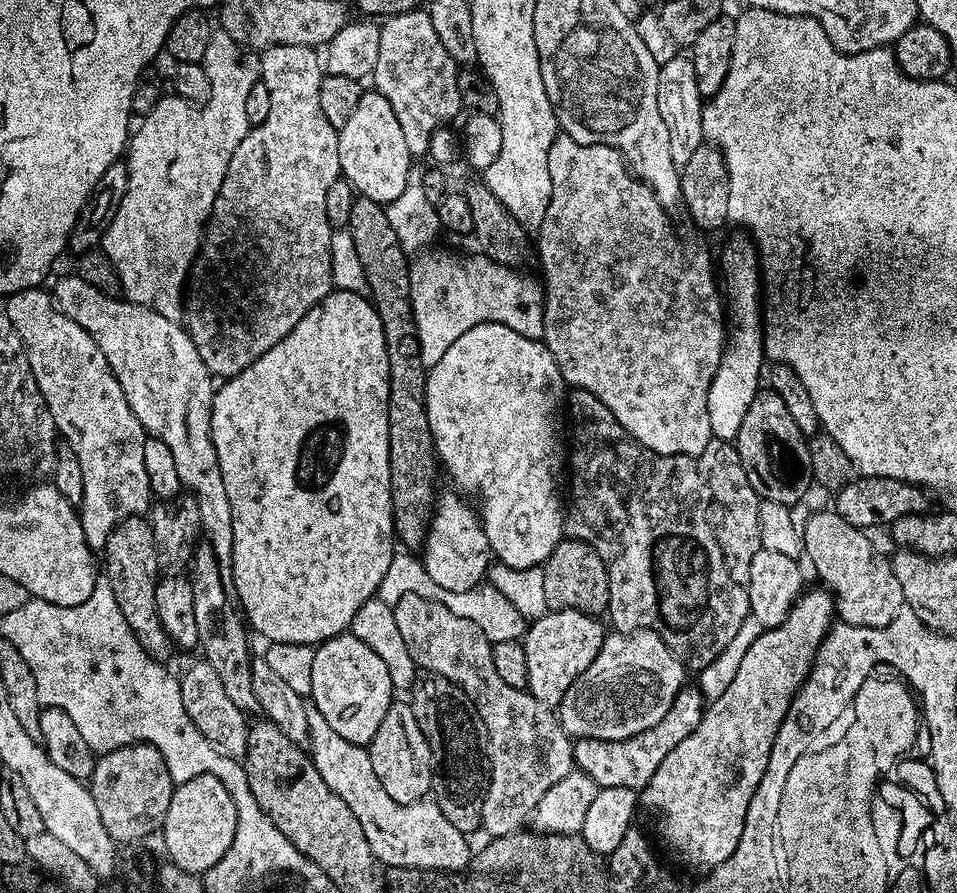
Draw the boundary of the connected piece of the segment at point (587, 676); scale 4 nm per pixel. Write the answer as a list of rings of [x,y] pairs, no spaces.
[[[641,630],[638,632],[617,632],[605,635],[602,650],[598,658],[586,666],[586,670],[566,690],[562,702],[558,705],[558,719],[562,730],[569,738],[598,738],[599,740],[621,740],[650,726],[658,726],[659,720],[670,710],[674,698],[685,687],[686,669],[680,659],[666,646],[666,642],[657,632]]]

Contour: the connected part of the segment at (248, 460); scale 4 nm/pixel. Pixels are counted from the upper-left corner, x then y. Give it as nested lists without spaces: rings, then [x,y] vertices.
[[[333,290],[305,314],[302,322],[298,322],[298,326],[294,326],[294,330],[290,330],[290,334],[286,334],[278,346],[270,346],[262,358],[246,366],[246,370],[238,375],[227,377],[221,384],[224,385],[221,388],[219,385],[212,397],[210,430],[214,450],[218,454],[218,466],[222,470],[222,482],[226,482],[226,494],[232,507],[234,550],[230,584],[231,587],[232,584],[236,587],[235,599],[239,611],[250,625],[251,631],[255,635],[257,632],[258,635],[265,636],[265,641],[319,646],[351,629],[354,614],[358,614],[362,602],[373,599],[379,593],[382,577],[386,575],[394,551],[388,437],[390,366],[386,358],[386,338],[376,308],[367,295]]]

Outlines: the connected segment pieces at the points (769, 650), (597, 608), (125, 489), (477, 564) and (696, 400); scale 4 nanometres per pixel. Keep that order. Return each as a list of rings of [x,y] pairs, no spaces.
[[[820,586],[809,587],[778,627],[761,631],[760,636],[754,638],[750,650],[746,650],[742,663],[738,665],[734,682],[730,682],[723,694],[705,707],[694,734],[690,734],[690,738],[682,738],[682,742],[678,742],[678,746],[674,746],[674,750],[662,758],[662,766],[654,770],[654,778],[650,778],[650,782],[639,793],[639,807],[653,812],[652,820],[661,838],[682,859],[697,864],[703,870],[711,870],[720,868],[722,862],[726,862],[726,858],[738,850],[738,838],[742,838],[742,826],[746,826],[746,810],[750,806],[750,798],[754,798],[758,782],[762,782],[762,774],[766,774],[774,738],[786,718],[786,710],[795,698],[796,691],[808,677],[816,652],[833,623],[834,601],[831,592]]]
[[[561,539],[560,543],[554,546],[554,550],[550,553],[548,559],[544,561],[542,567],[545,572],[543,575],[543,593],[546,596],[548,610],[553,612],[578,610],[586,613],[588,616],[595,617],[607,613],[608,599],[610,598],[610,582],[606,574],[606,566],[602,562],[602,558],[598,558],[598,550],[594,550],[594,546],[590,546],[581,540]]]
[[[39,287],[13,292],[6,300],[8,317],[18,334],[30,370],[38,382],[38,390],[42,390],[42,398],[54,418],[57,433],[62,437],[63,443],[69,444],[74,454],[78,454],[78,462],[82,462],[82,502],[78,506],[82,534],[86,534],[86,542],[91,548],[100,550],[118,522],[122,522],[127,516],[144,516],[153,503],[154,493],[146,474],[143,454],[146,433],[134,410],[130,410],[126,394],[122,394],[122,386],[118,386],[118,378],[114,378],[94,338],[90,338],[90,334],[82,330],[78,322],[66,318],[66,314],[62,314],[56,307],[51,295],[44,291],[43,287]]]
[[[452,492],[445,496],[443,493],[437,499],[436,513],[428,527],[428,537],[424,539],[422,559],[426,574],[430,574],[430,578],[442,586],[442,590],[457,592],[470,590],[487,577],[490,549],[477,509],[473,505],[471,508],[463,495]]]
[[[558,134],[554,138],[554,142],[550,146],[550,154],[548,155],[548,169],[550,170],[550,186],[552,187],[552,197],[550,198],[550,206],[546,206],[546,214],[542,218],[538,235],[540,235],[540,268],[544,271],[544,280],[542,279],[542,299],[544,302],[544,345],[550,350],[550,354],[554,354],[554,362],[558,362],[558,370],[562,374],[565,385],[572,388],[581,388],[590,394],[594,394],[602,402],[602,406],[606,406],[606,410],[610,410],[610,414],[614,414],[614,418],[625,428],[638,443],[648,448],[652,452],[657,452],[660,456],[701,456],[706,450],[706,446],[714,438],[710,430],[710,410],[708,409],[708,395],[710,394],[710,382],[714,382],[714,374],[720,365],[720,359],[724,353],[724,345],[726,343],[726,308],[722,303],[722,296],[716,293],[716,288],[712,285],[712,268],[714,272],[714,260],[708,257],[708,252],[704,248],[695,248],[692,244],[683,244],[682,241],[676,240],[676,236],[672,233],[672,224],[668,221],[669,213],[658,202],[658,198],[652,192],[647,184],[636,179],[631,172],[628,171],[627,164],[624,163],[624,157],[616,148],[611,148],[605,144],[583,144],[582,142],[574,142],[574,138]]]

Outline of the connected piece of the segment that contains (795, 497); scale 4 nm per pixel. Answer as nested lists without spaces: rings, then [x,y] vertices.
[[[764,386],[756,393],[750,410],[742,417],[742,426],[738,426],[734,443],[738,458],[742,458],[742,470],[746,470],[746,478],[750,478],[750,486],[761,500],[791,506],[805,499],[808,487],[814,484],[808,442],[772,388]]]

